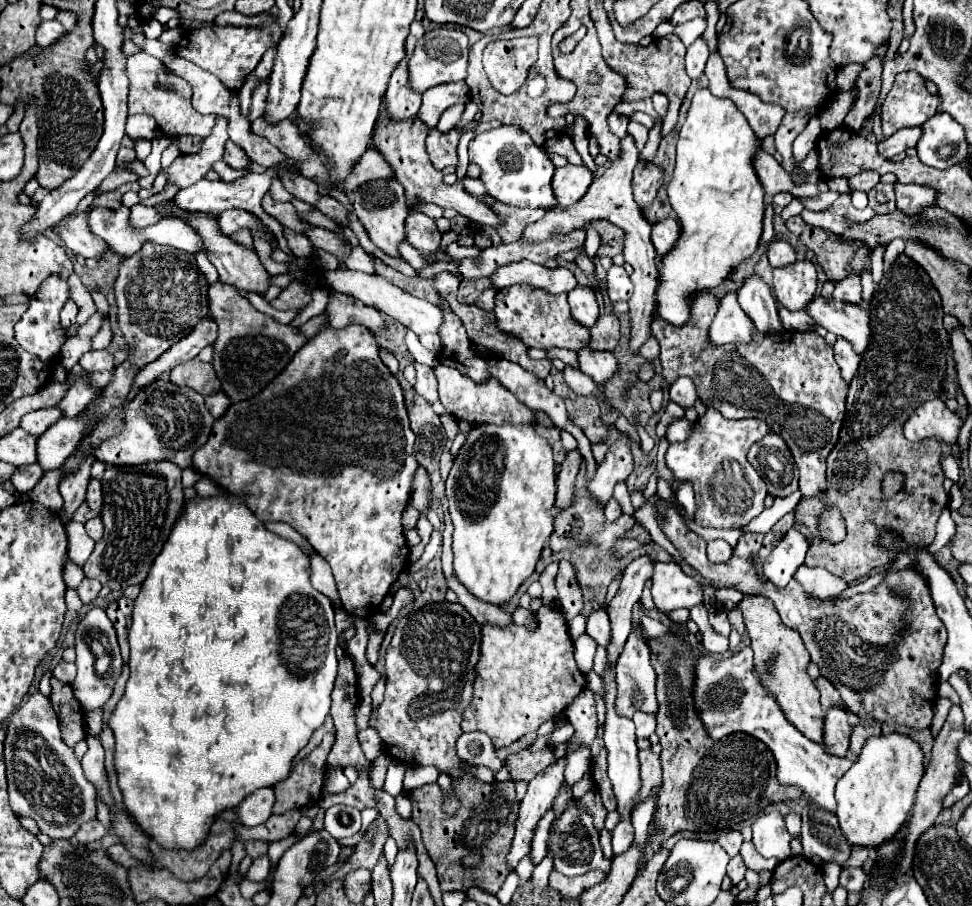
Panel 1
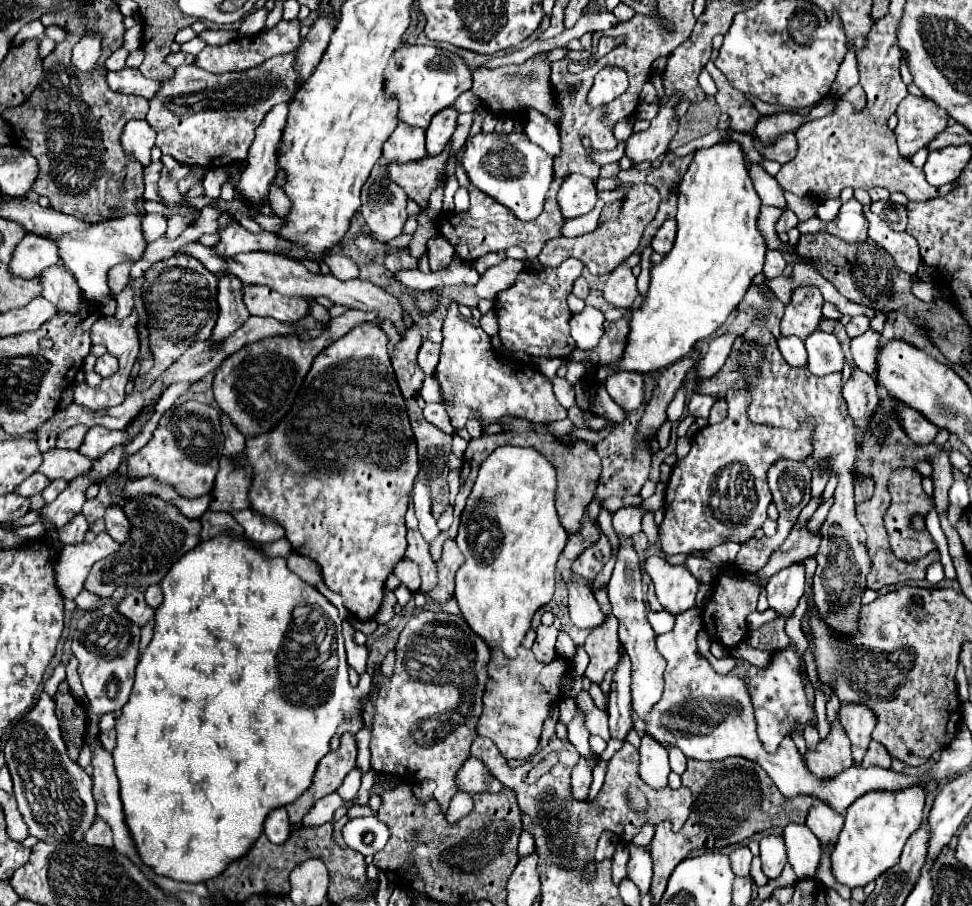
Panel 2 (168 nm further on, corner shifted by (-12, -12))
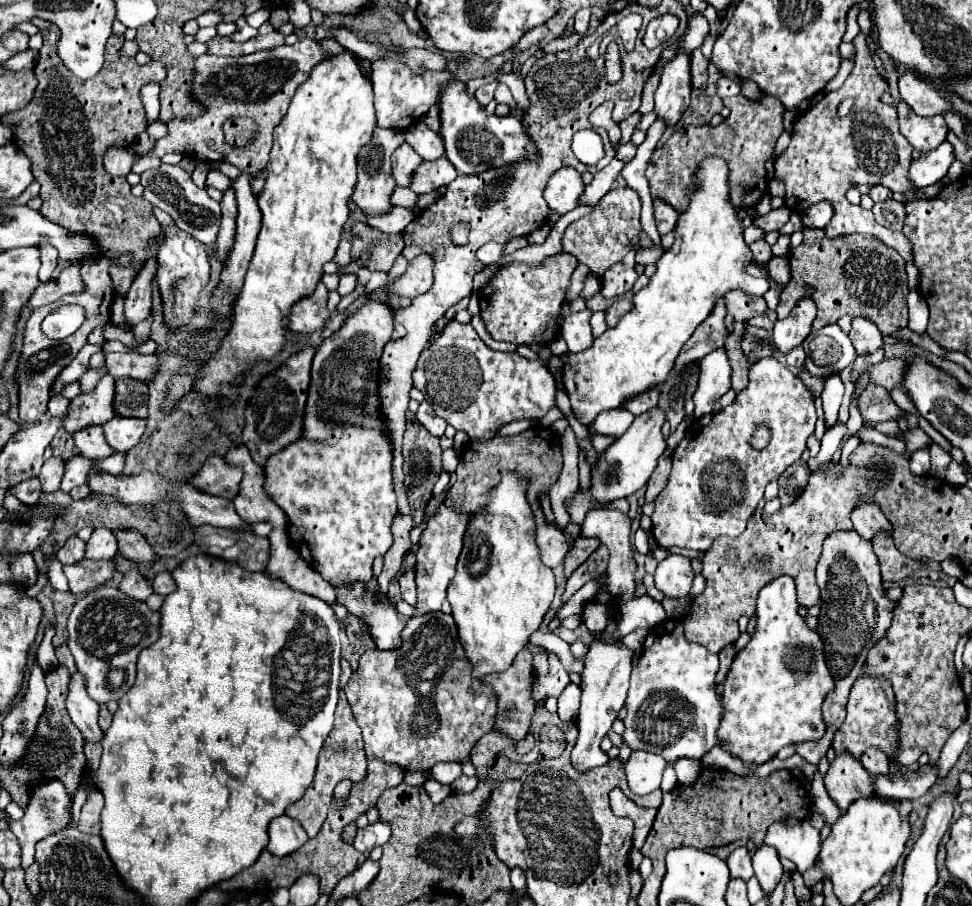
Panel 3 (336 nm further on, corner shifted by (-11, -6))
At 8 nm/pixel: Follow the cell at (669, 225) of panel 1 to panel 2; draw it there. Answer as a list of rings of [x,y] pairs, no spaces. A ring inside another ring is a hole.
[[[673,218],[665,220],[663,226],[659,228],[659,232],[655,234],[653,242],[651,242],[651,248],[659,254],[667,254],[671,248],[673,248],[673,240],[675,240],[675,234],[677,234],[677,222]]]

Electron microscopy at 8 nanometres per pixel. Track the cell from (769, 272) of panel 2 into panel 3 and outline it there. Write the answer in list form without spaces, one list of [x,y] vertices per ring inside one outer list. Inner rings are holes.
[[[756,240],[752,244],[752,252],[754,252],[754,260],[758,264],[766,264],[772,260],[772,246],[766,240]]]

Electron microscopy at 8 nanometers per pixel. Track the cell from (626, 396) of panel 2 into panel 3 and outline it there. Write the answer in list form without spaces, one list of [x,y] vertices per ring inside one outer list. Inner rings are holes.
[[[650,388],[642,394],[636,394],[636,398],[628,398],[624,402],[624,410],[630,410],[634,416],[638,416],[648,412],[652,406],[656,406],[656,402],[658,402],[658,390]]]

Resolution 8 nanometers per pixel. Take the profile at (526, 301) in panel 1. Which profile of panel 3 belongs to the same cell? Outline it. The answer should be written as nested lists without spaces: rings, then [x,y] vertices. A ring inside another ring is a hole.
[[[560,252],[540,264],[514,262],[504,266],[498,276],[478,292],[480,316],[494,340],[512,344],[550,344],[560,336],[558,316],[566,300],[570,276],[578,266],[576,256]]]

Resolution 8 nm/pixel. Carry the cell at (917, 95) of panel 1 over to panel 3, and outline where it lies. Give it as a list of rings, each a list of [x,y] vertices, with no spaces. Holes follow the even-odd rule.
[[[904,100],[898,104],[898,122],[900,122],[900,134],[920,152],[934,150],[940,146],[940,142],[946,140],[948,126],[942,116],[918,116]]]

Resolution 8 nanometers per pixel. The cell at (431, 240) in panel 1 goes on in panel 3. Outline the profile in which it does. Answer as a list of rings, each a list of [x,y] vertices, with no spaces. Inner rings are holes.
[[[454,320],[448,324],[438,342],[424,348],[416,366],[414,386],[428,396],[426,400],[434,404],[436,414],[450,426],[454,426],[456,430],[464,430],[470,440],[488,440],[496,436],[496,430],[502,424],[514,420],[540,420],[548,414],[548,410],[556,408],[556,382],[546,366],[546,360],[550,358],[552,352],[548,350],[548,346],[538,352],[538,360],[526,360],[516,352],[496,352],[480,340],[470,324],[460,324]]]

